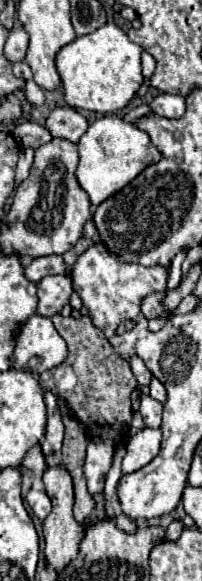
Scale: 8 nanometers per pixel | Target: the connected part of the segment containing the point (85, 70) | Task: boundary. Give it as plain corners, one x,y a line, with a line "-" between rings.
106,23
90,35
76,37
56,55
56,69
62,77
66,103
78,111
94,113
114,113
126,109
136,99
136,93
144,83
140,63
142,53
144,47
132,43
116,23

